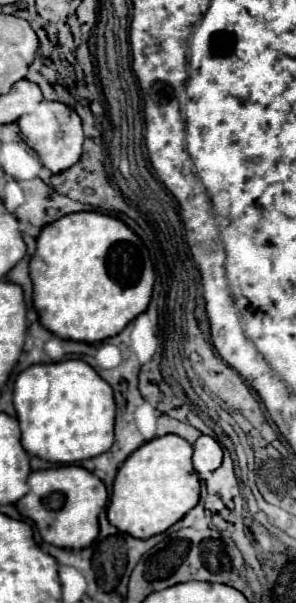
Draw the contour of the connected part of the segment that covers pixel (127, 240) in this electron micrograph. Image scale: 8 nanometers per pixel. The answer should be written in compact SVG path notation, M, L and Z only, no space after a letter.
M76 212L70 216L64 216L48 226L42 228L40 236L38 236L38 246L36 246L36 254L30 260L30 278L34 282L34 308L38 310L40 322L44 328L48 328L54 336L62 338L62 340L74 340L74 342L86 342L86 344L94 344L94 342L102 342L106 338L112 338L116 334L120 334L128 322L132 322L138 314L142 314L148 308L150 296L152 296L152 286L154 286L154 268L148 256L148 250L144 248L142 240L120 220L100 214L100 212Z

